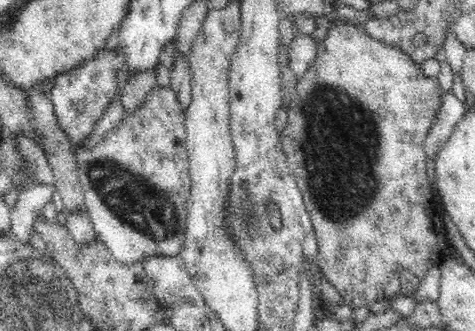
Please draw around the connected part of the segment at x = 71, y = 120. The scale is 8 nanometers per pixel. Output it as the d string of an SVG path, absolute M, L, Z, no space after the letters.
M113 31L106 44L96 50L93 56L83 61L78 67L60 73L55 77L56 82L50 92L51 106L54 107L54 122L58 130L66 135L66 142L72 147L86 144L86 138L94 130L94 122L102 118L106 108L118 100L120 92L132 76L132 68L129 68L129 53L121 48L119 31Z

